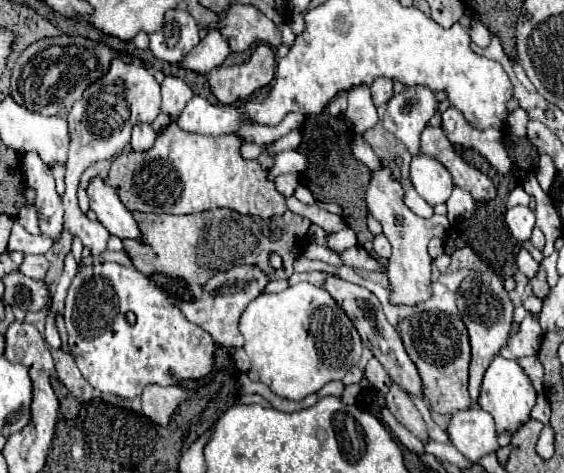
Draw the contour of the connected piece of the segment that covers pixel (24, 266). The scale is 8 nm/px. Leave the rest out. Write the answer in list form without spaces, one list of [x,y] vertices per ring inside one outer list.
[[[25,255],[25,261],[21,263],[19,271],[31,279],[45,279],[45,273],[49,269],[49,261],[45,259],[45,255]]]

